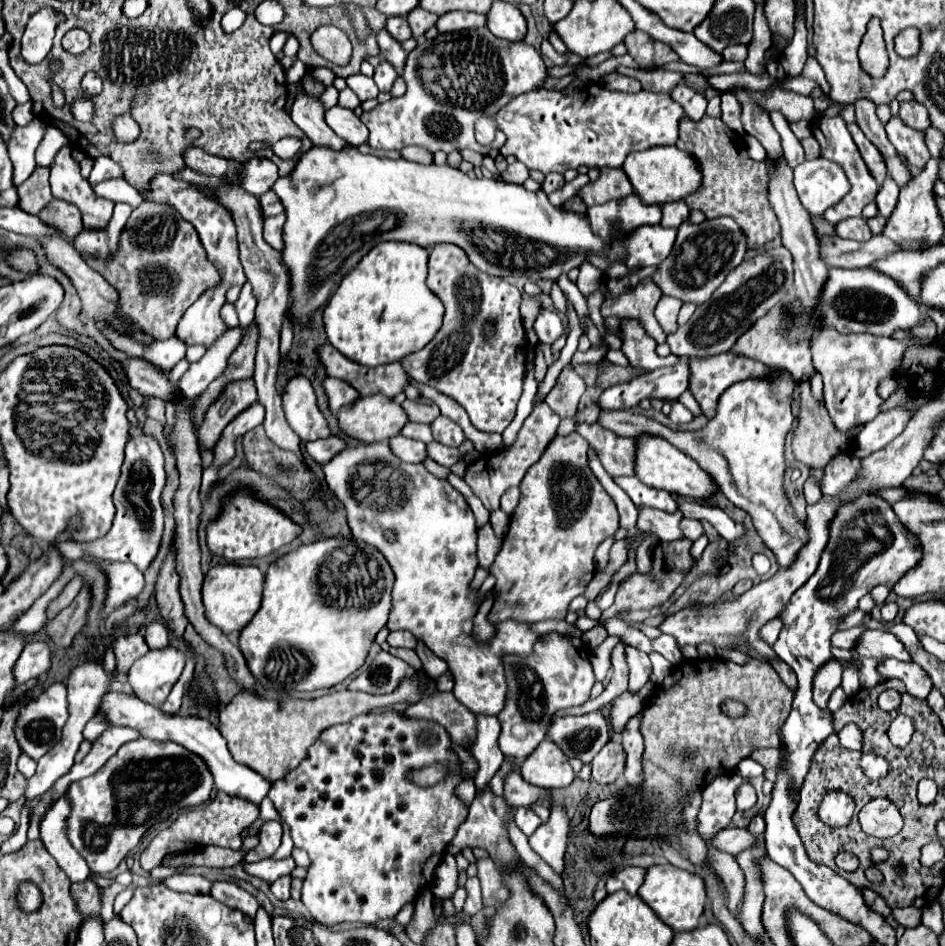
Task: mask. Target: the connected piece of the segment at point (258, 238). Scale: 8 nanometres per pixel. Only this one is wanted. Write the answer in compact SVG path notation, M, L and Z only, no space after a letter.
M190 167L182 169L174 177L186 179L186 181L196 183L196 185L212 185L212 187L216 185L218 187L214 191L216 201L226 205L234 213L234 221L236 221L236 229L238 229L238 243L240 243L240 261L242 261L244 273L246 273L248 281L252 283L256 299L258 299L256 321L258 321L258 329L260 329L260 339L258 339L254 381L256 381L256 389L258 389L258 401L266 409L264 429L266 429L266 435L280 449L292 451L300 461L304 461L302 451L300 451L300 439L290 429L290 425L288 425L286 417L284 417L284 411L282 411L280 393L274 387L276 385L278 365L280 365L280 327L282 327L282 319L284 319L284 313L286 313L288 303L290 303L290 275L288 275L288 267L284 267L284 263L280 263L280 251L276 251L274 247L268 247L268 243L264 243L264 239L262 239L262 217L260 217L260 211L258 211L258 199L254 195L248 195L248 191L244 191L244 189L240 189L236 185L234 187L226 187L220 177L198 175Z

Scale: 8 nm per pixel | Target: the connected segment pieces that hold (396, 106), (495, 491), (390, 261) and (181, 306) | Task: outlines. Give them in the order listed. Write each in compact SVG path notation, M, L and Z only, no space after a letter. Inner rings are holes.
M486 27L480 29L466 29L456 33L442 33L432 41L422 41L406 59L404 75L408 83L408 91L400 99L390 99L388 103L378 105L374 111L362 113L362 123L370 131L370 147L372 149L404 149L406 145L418 145L432 153L444 151L460 151L460 149L474 149L478 153L488 153L492 147L500 149L504 145L504 137L496 137L492 145L480 145L474 139L474 123L482 115L496 115L500 107L506 107L514 97L538 91L548 79L548 69L542 61L542 55L532 47L522 43L504 43L504 39L496 39Z
M538 405L534 407L534 411L528 415L528 419L524 421L522 429L518 431L516 441L506 449L506 451L494 451L494 453L486 453L488 457L478 457L474 463L470 463L466 467L464 473L464 483L474 491L474 495L484 503L484 507L488 511L494 511L500 507L500 497L508 487L514 487L522 481L526 469L536 463L540 459L540 455L544 453L544 449L548 447L548 443L556 437L556 429L558 429L558 415L546 405Z
M385 241L376 245L372 255L366 255L340 281L324 309L330 345L366 367L394 363L412 351L424 349L444 319L444 305L426 287L428 257L427 249L414 243Z
M140 203L124 231L116 253L106 259L82 255L120 293L120 313L136 321L136 327L154 339L170 339L184 311L208 289L220 281L216 267L208 261L206 251L192 223L176 215L168 203Z

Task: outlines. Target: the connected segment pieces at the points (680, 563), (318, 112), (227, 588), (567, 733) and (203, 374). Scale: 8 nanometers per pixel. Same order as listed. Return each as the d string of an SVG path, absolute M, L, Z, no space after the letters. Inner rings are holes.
M678 539L676 543L658 543L654 553L652 553L652 567L648 573L632 573L628 577L624 577L620 581L614 605L608 611L608 617L616 617L616 615L624 615L630 613L634 609L654 609L662 603L666 603L670 599L670 595L682 585L684 577L692 571L694 567L694 557L690 553L692 541L688 539ZM612 613L612 615L610 615Z
M300 93L292 105L292 121L306 133L314 145L330 147L334 151L344 149L348 143L340 139L324 121L324 107L318 99Z
M238 565L212 567L206 573L204 585L202 585L206 619L226 635L230 635L232 631L244 629L246 623L252 619L252 615L260 609L262 583L264 583L264 575L258 567L238 567Z
M598 711L588 715L556 717L548 727L548 737L564 751L566 757L576 757L590 763L594 755L608 743L610 725Z
M240 327L224 331L224 335L216 339L216 343L206 351L206 355L200 361L192 363L184 377L178 381L180 393L186 399L190 397L196 399L198 395L202 395L202 391L212 383L212 379L216 379L216 375L220 375L220 371L228 367L228 355L232 355L236 345L240 345L240 339L242 339Z

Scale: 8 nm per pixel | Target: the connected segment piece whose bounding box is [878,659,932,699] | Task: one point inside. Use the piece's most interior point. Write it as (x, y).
(917, 683)

